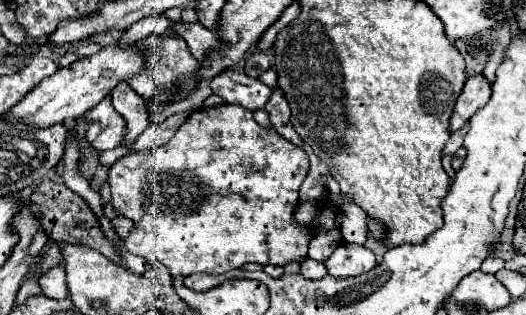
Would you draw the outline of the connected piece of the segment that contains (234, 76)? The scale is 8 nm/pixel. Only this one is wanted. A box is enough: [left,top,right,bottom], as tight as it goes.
[210,69,270,111]

